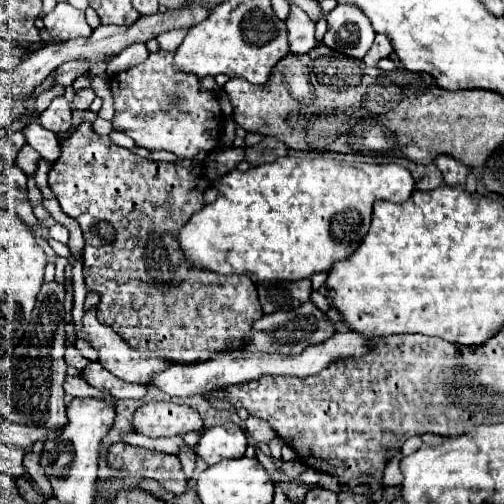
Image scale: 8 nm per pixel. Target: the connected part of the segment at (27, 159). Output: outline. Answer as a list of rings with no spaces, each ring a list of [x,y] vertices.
[[[24,145],[22,151],[18,153],[18,159],[16,159],[16,165],[26,173],[26,175],[34,175],[36,171],[36,165],[40,161],[40,153],[36,153],[30,145]]]

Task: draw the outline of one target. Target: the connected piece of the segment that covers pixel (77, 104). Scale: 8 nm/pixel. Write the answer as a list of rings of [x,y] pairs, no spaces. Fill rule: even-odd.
[[[92,87],[80,89],[80,91],[76,91],[76,95],[72,99],[72,107],[78,109],[78,111],[86,111],[90,107],[90,103],[94,101],[94,97],[96,97],[96,93],[94,93]]]

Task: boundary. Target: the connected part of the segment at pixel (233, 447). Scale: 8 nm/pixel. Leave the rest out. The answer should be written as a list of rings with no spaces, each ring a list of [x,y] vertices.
[[[222,423],[206,429],[198,441],[196,453],[214,465],[222,459],[240,459],[246,451],[246,433],[236,423]]]

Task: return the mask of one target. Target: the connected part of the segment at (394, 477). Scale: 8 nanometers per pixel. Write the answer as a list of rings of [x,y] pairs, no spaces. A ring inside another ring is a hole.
[[[399,451],[388,462],[388,465],[386,465],[386,471],[384,471],[384,485],[386,485],[386,487],[396,487],[396,485],[400,485],[400,481],[402,481],[399,466],[401,459],[402,455]]]

